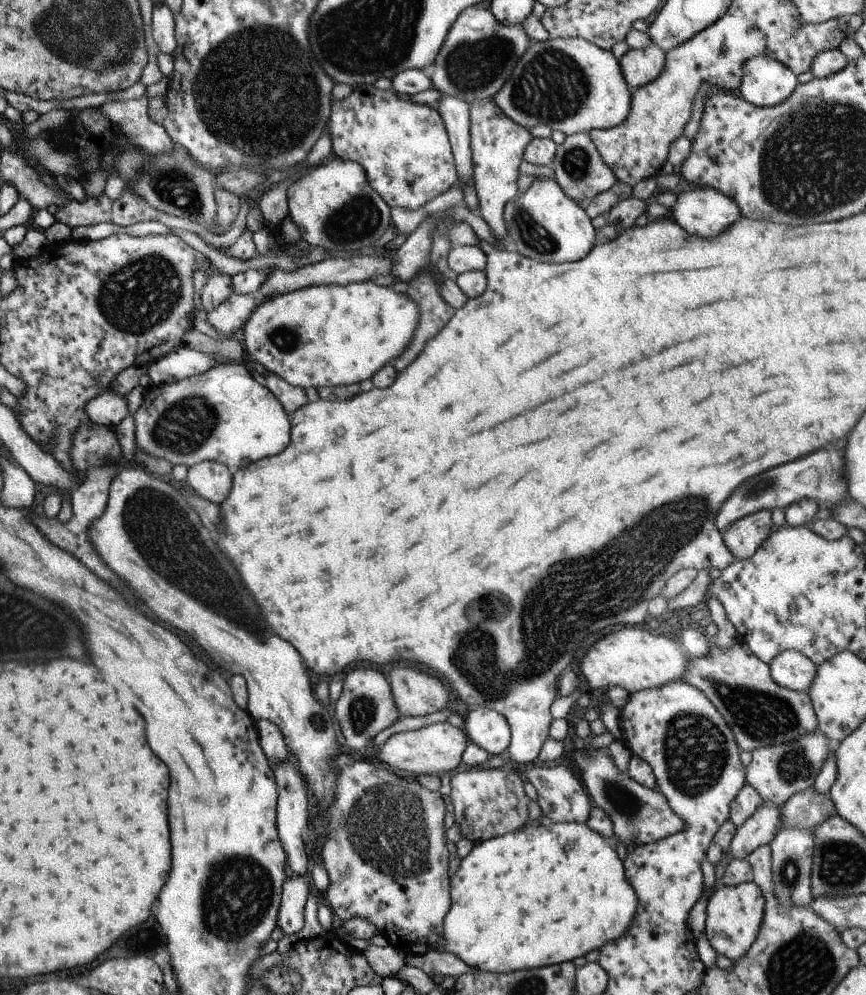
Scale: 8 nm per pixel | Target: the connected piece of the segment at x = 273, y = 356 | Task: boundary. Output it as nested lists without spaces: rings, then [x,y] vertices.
[[[365,281],[345,286],[319,285],[297,289],[274,296],[261,303],[242,326],[243,360],[257,362],[267,373],[282,378],[287,384],[302,389],[334,387],[337,384],[363,382],[373,376],[391,358],[399,356],[416,329],[418,314],[412,299],[397,294],[388,287]]]

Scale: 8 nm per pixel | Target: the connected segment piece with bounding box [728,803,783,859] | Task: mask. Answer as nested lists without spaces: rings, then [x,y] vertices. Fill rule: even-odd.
[[[761,804],[759,808],[736,828],[728,845],[728,854],[733,859],[745,859],[759,845],[767,845],[774,834],[783,828],[779,815],[780,807]]]

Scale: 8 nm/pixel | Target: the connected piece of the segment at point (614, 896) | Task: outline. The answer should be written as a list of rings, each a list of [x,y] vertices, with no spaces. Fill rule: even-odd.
[[[539,818],[527,822],[523,827],[510,833],[493,837],[473,845],[460,861],[453,876],[450,877],[450,907],[442,920],[441,944],[445,952],[451,952],[471,969],[486,973],[510,973],[535,967],[561,964],[563,960],[573,960],[579,954],[585,954],[591,948],[599,948],[603,943],[620,937],[636,913],[637,897],[624,875],[622,860],[617,857],[611,841],[606,841],[600,834],[589,830],[585,823],[556,823]]]

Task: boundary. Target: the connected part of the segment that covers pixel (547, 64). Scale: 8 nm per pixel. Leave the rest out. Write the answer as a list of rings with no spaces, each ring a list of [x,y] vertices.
[[[567,37],[531,40],[491,100],[503,114],[526,129],[545,125],[572,135],[623,122],[630,98],[619,60],[611,51],[600,49],[581,37]]]

